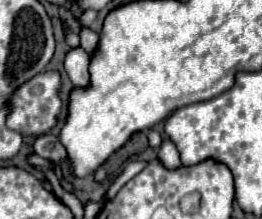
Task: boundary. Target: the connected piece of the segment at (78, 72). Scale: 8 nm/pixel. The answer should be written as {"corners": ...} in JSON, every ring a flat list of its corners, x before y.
{"corners":[[82,46,70,48,70,52,66,54,64,68,66,68,74,86,86,86,88,84,88,62,90,62,90,54]]}

